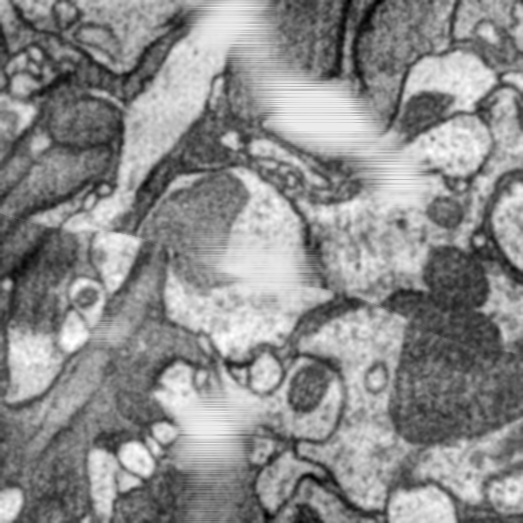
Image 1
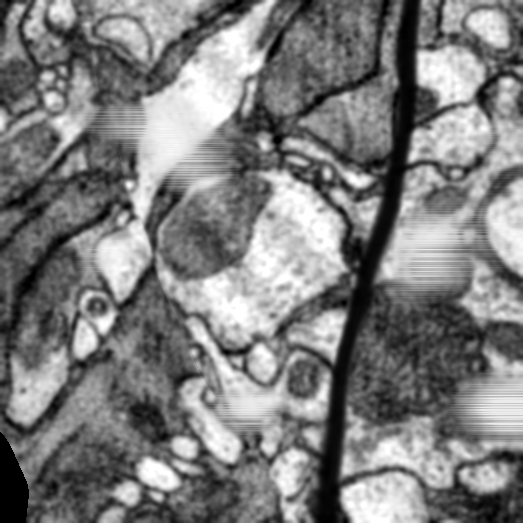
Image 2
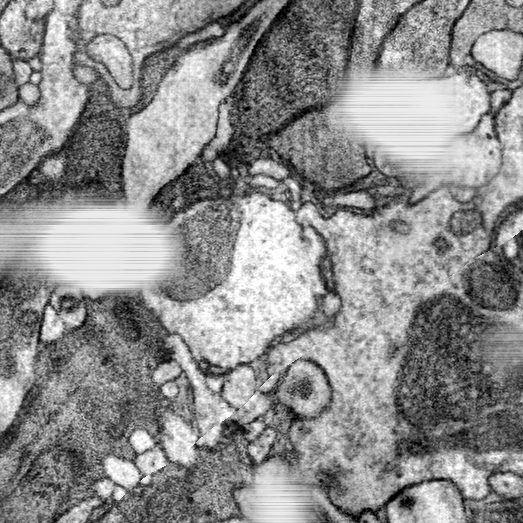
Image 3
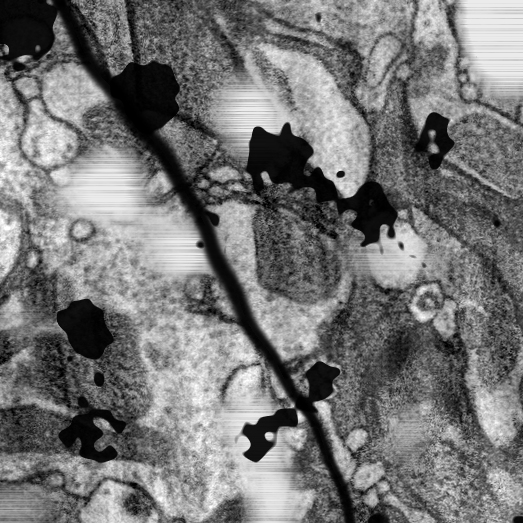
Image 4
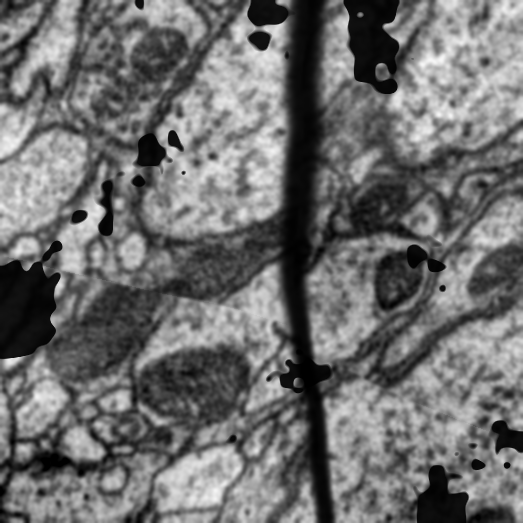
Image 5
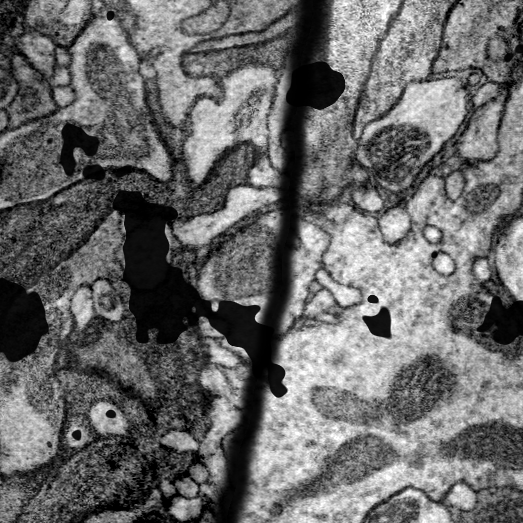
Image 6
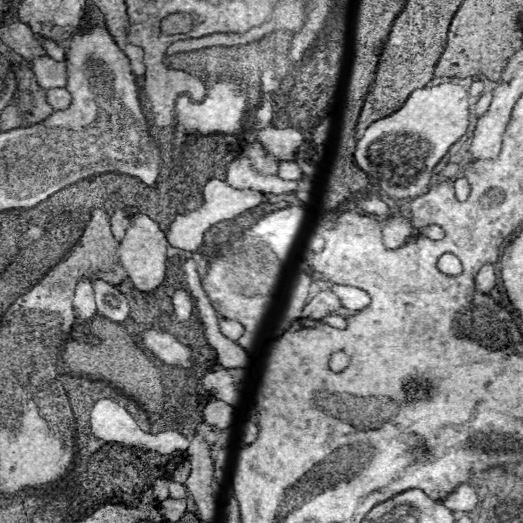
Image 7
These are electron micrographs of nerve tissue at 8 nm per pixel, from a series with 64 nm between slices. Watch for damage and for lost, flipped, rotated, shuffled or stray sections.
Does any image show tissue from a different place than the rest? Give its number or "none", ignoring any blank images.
5

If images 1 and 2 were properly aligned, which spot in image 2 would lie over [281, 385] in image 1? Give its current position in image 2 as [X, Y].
[277, 370]

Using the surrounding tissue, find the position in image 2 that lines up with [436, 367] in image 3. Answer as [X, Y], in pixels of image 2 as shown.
[392, 359]

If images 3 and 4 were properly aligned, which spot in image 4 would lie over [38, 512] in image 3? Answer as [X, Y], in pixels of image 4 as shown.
[457, 512]

